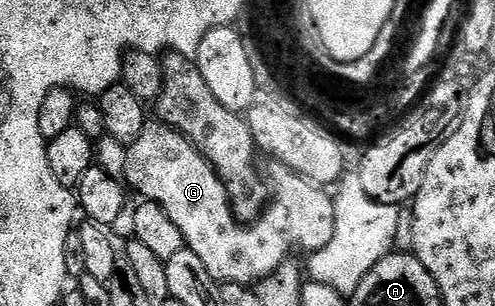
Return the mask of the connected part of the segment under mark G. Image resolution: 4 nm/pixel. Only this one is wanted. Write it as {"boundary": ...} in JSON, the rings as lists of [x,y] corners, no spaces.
{"boundary":[[[147,122],[140,138],[128,145],[127,166],[124,180],[131,189],[139,192],[142,200],[156,202],[176,222],[180,234],[184,234],[186,247],[191,248],[204,262],[204,267],[212,278],[222,284],[257,285],[268,274],[274,272],[293,252],[293,248],[303,248],[306,254],[315,252],[328,244],[336,222],[333,195],[323,185],[315,184],[308,177],[293,170],[283,171],[282,200],[271,199],[257,220],[240,222],[230,209],[230,199],[226,185],[214,172],[212,167],[198,152],[198,147],[186,136],[161,122]]]}

